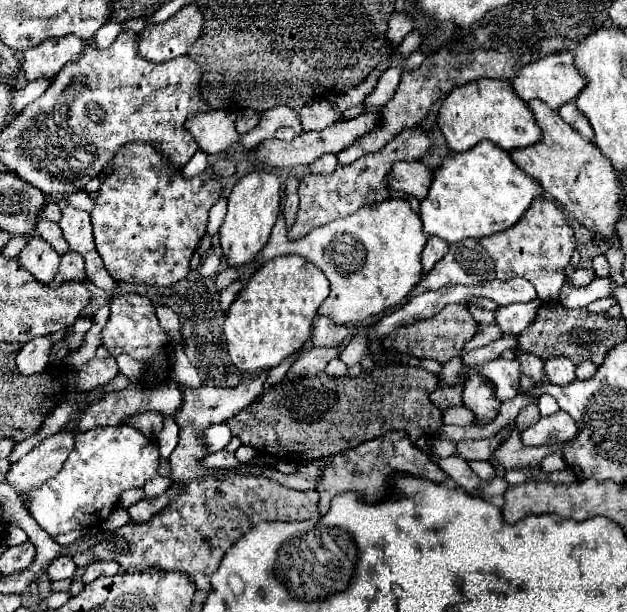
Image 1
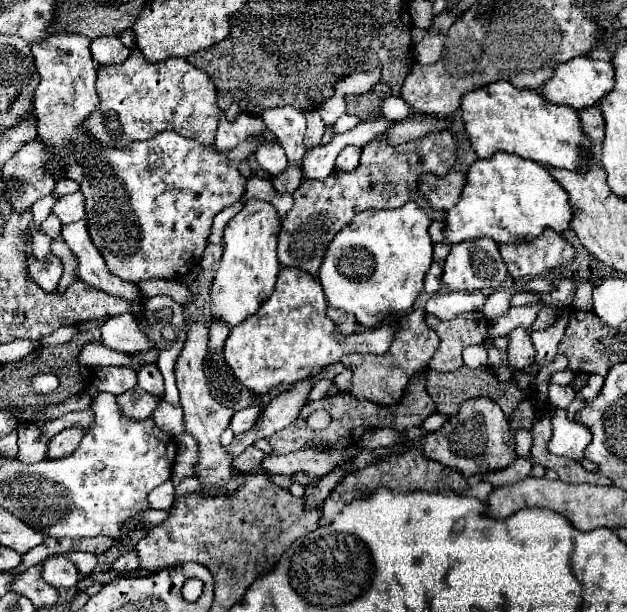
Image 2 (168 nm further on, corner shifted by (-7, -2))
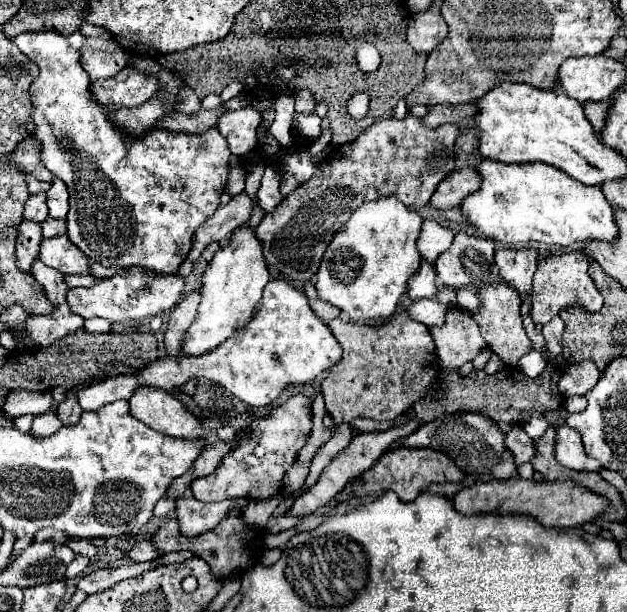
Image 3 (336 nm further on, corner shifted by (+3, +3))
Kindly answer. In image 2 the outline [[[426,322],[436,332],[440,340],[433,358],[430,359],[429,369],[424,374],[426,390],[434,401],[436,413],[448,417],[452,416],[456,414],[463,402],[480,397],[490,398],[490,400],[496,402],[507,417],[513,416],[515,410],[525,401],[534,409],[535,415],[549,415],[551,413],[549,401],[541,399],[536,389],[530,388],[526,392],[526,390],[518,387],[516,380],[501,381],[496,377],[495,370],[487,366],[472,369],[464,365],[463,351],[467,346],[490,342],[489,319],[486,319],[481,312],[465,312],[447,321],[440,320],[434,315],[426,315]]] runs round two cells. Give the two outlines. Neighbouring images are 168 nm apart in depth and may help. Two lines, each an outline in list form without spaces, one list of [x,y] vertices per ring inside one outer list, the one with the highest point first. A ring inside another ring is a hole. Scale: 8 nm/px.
[[[479,311],[465,312],[447,321],[426,315],[426,322],[440,340],[429,363],[429,369],[436,372],[459,370],[464,365],[463,351],[467,346],[490,342],[489,319]]]
[[[462,365],[459,370],[454,372],[436,372],[436,370],[428,369],[424,375],[426,377],[426,390],[434,401],[436,413],[440,415],[452,416],[456,414],[463,402],[480,397],[490,398],[496,402],[507,417],[513,416],[515,410],[525,401],[534,409],[535,415],[549,415],[552,411],[549,401],[541,399],[536,389],[530,388],[526,392],[526,390],[518,387],[516,380],[501,381],[496,377],[495,370],[487,366],[472,369]]]

